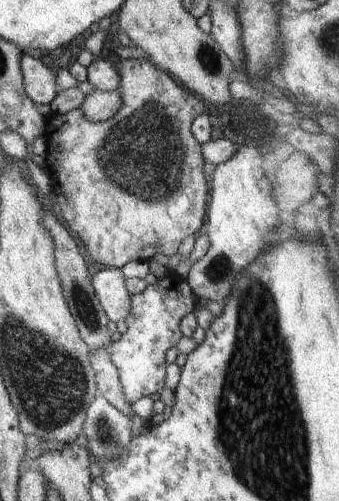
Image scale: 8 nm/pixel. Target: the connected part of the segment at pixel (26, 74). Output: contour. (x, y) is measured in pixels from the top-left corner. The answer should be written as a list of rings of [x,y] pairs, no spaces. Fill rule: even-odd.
[[[23,54],[20,61],[24,88],[35,105],[49,105],[55,99],[57,89],[57,67],[46,67],[41,60]]]

